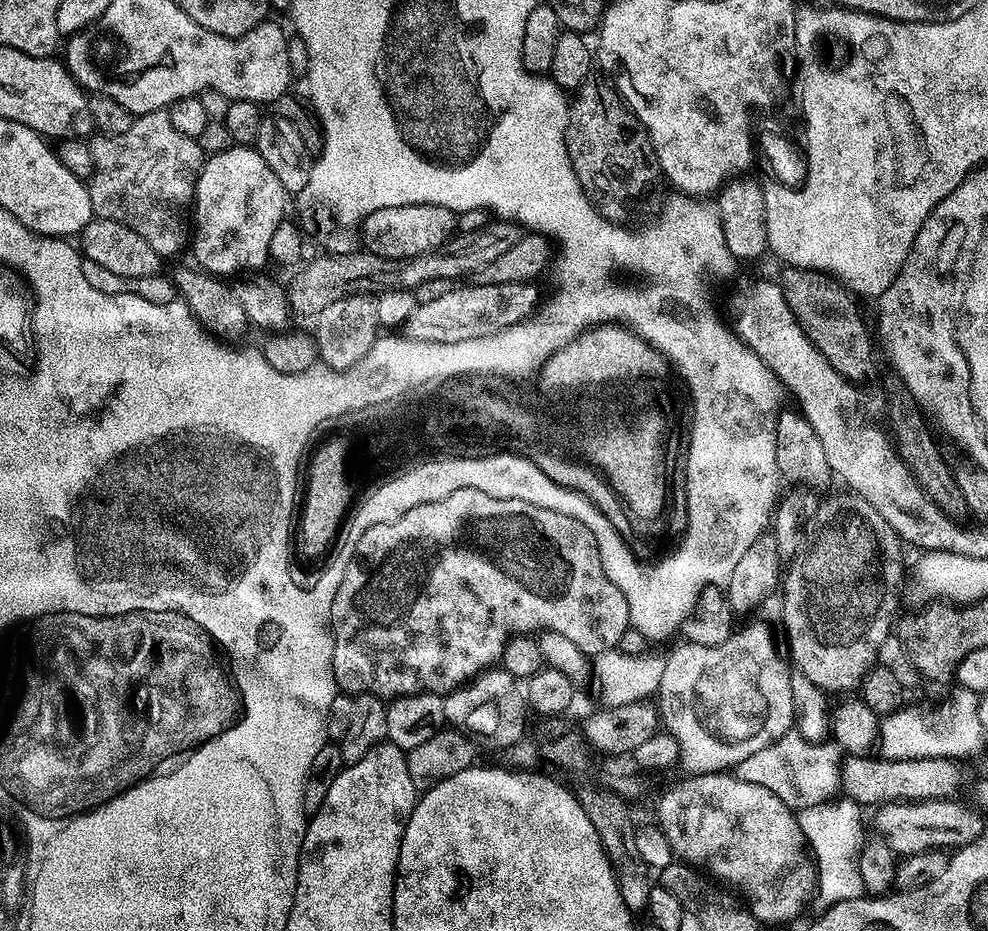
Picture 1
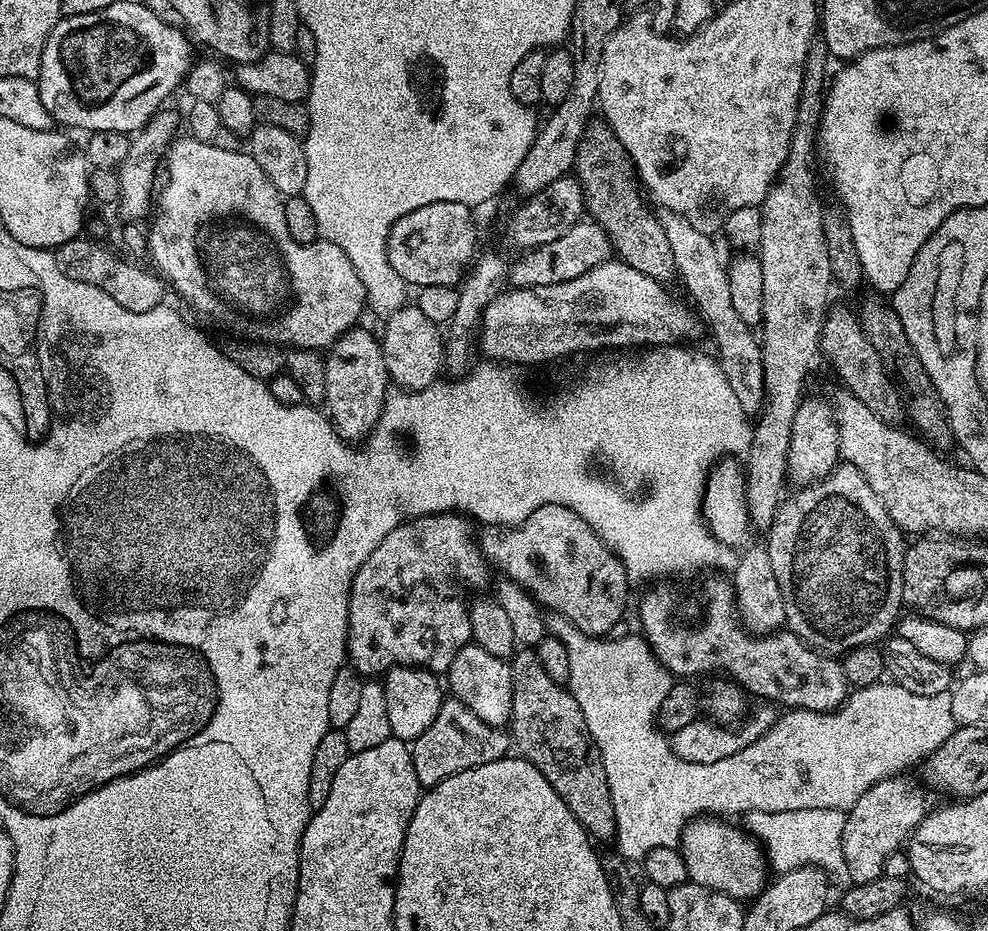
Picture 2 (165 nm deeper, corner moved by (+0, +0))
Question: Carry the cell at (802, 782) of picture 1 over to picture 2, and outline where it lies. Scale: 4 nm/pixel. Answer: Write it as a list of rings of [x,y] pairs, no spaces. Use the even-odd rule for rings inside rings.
[[[555,614],[549,615],[545,619],[544,631],[549,636],[556,636],[558,642],[562,642],[562,646],[566,646],[566,654],[570,658],[570,678],[566,687],[578,702],[578,706],[582,706],[586,726],[598,746],[602,766],[606,766],[606,782],[610,782],[610,802],[614,806],[614,822],[616,823],[614,848],[629,862],[643,861],[644,856],[650,854],[650,850],[654,850],[658,846],[677,847],[680,843],[680,833],[684,831],[684,825],[689,820],[695,820],[696,817],[705,814],[715,814],[720,818],[736,818],[732,816],[738,815],[737,817],[739,817],[741,814],[750,812],[781,812],[782,810],[838,810],[847,813],[848,809],[854,807],[858,802],[858,798],[862,798],[862,794],[866,794],[866,790],[870,790],[870,786],[874,786],[879,780],[887,780],[890,776],[903,773],[905,771],[903,768],[910,764],[916,762],[918,764],[923,761],[934,750],[938,750],[938,746],[942,746],[942,742],[946,742],[946,738],[950,738],[950,734],[958,726],[954,714],[950,710],[952,697],[948,692],[930,694],[929,696],[926,694],[910,694],[910,690],[906,690],[901,684],[881,682],[855,689],[834,712],[811,712],[805,708],[793,708],[785,711],[777,719],[775,726],[765,736],[758,738],[758,742],[738,750],[738,754],[734,754],[730,758],[722,758],[722,762],[714,762],[713,764],[682,762],[678,758],[678,754],[672,752],[669,737],[657,727],[656,723],[656,711],[660,709],[660,704],[666,698],[666,694],[670,694],[674,680],[668,669],[665,668],[664,663],[653,654],[651,646],[648,645],[643,635],[629,634],[617,640],[588,636],[582,630],[578,630],[578,626],[571,624],[565,616]]]

